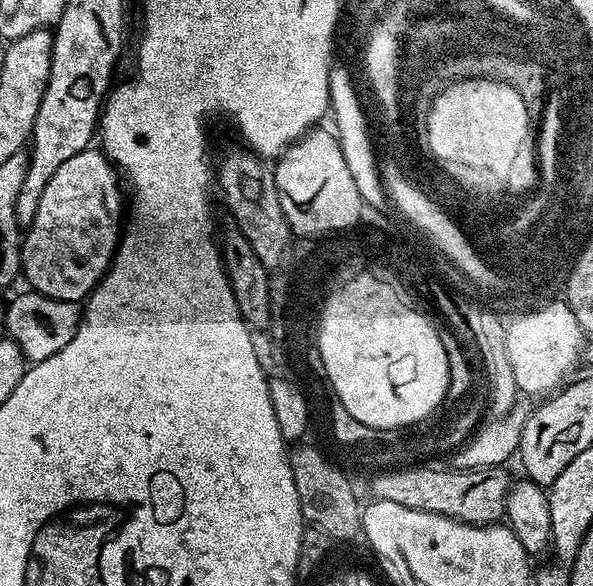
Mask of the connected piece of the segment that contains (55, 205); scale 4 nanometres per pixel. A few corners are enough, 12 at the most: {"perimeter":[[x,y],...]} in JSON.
{"perimeter":[[58,166],[22,236],[31,291],[92,295],[120,243],[122,176]]}

